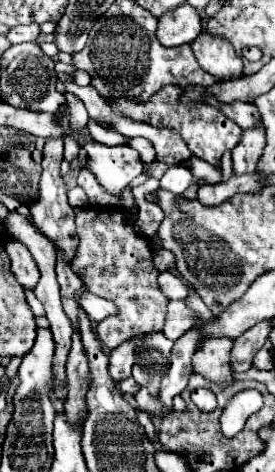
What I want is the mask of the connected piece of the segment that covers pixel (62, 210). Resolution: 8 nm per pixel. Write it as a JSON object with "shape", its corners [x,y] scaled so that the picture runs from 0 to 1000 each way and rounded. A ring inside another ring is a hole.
{"shape":[[[164,292],[164,314],[156,314],[156,364],[149,364],[149,381],[142,381],[142,415],[120,432],[105,432],[105,449],[120,458],[120,470],[135,475],[135,483],[178,504],[193,508],[200,521],[229,521],[244,551],[258,555],[265,538],[273,538],[273,521],[287,517],[280,496],[273,496],[273,453],[265,441],[244,428],[244,398],[222,381],[215,369],[215,352],[229,343],[229,297],[222,292]]]}

